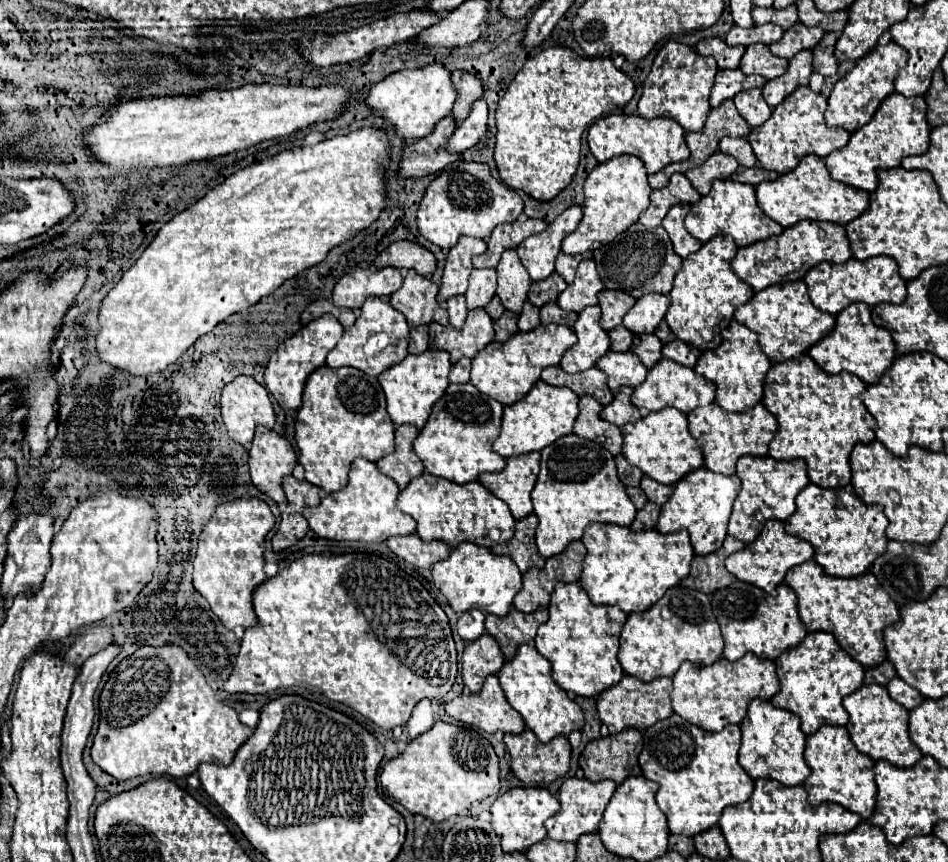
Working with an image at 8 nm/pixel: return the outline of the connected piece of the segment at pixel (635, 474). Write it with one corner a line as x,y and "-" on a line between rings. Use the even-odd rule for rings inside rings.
617,455
615,461
617,461
617,475
619,475
619,479
621,479
625,485
639,485
639,481
641,481
641,477
643,477
643,473
639,471
639,467
629,465
623,455

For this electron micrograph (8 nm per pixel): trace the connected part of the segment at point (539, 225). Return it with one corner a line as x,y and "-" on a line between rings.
521,215
513,223
503,223
499,227
495,227
495,231
491,233
491,239
487,243
487,251
473,259
473,267
481,267
481,269
483,267
497,267
501,253
505,249
515,249
525,237
539,233
545,227
547,227
547,223
543,219
529,219
525,215

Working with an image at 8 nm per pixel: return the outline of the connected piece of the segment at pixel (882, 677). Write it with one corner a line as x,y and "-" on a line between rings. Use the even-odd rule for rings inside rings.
883,661
881,665
865,669
865,683
877,683
885,687
893,677
895,677
895,667
891,665
891,661

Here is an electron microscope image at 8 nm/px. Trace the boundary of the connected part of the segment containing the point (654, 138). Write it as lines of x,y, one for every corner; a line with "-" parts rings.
605,115
597,119
587,133
589,149
597,161
607,161
611,157
629,153
637,155
643,163
647,173
657,173
661,167
675,163
675,161
685,161
689,157
689,147
685,143
685,131
675,123
673,119
643,119
639,115

